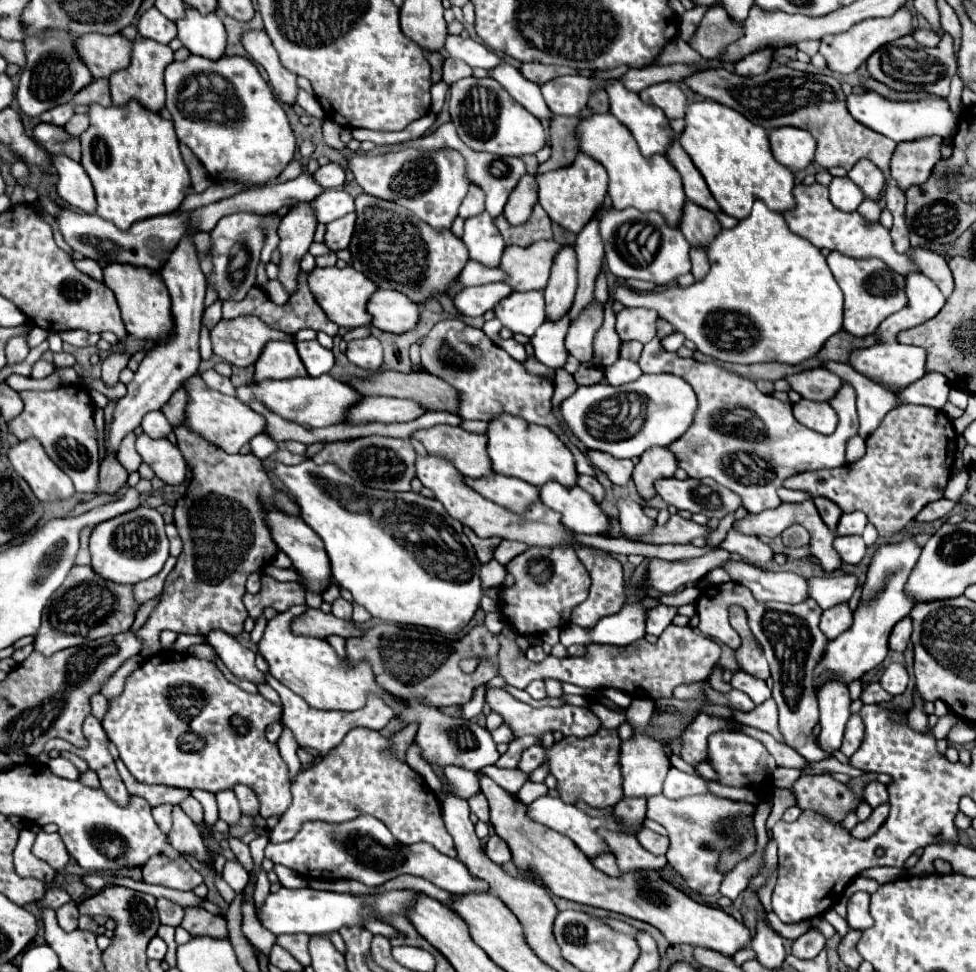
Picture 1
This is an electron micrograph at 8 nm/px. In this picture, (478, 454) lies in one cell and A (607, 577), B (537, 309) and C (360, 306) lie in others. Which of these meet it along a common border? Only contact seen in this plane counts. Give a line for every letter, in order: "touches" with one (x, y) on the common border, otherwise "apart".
A: apart
B: apart
C: apart

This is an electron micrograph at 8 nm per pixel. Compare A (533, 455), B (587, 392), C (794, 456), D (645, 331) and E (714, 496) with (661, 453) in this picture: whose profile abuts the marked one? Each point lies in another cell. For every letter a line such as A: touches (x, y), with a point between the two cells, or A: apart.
A: apart
B: touches (652, 447)
C: touches (674, 454)
D: apart
E: touches (659, 479)

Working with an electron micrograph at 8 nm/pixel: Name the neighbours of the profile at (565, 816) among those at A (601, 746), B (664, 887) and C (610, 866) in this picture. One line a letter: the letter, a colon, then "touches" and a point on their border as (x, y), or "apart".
A: touches (565, 802)
B: touches (558, 832)
C: touches (599, 854)

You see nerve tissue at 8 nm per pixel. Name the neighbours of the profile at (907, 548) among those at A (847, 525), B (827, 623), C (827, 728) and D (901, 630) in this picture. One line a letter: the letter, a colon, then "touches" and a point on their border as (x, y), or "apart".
A: apart
B: touches (846, 629)
C: touches (839, 681)
D: touches (892, 629)

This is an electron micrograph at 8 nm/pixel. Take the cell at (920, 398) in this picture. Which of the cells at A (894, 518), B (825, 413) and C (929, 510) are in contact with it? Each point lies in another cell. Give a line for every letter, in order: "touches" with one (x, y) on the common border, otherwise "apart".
A: touches (921, 404)
B: apart
C: apart

